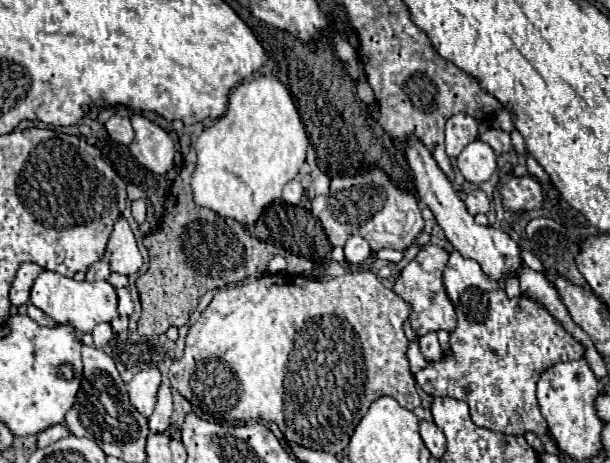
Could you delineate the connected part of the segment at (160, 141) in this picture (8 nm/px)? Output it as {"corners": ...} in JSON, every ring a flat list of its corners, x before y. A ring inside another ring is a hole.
{"corners":[[132,115,130,121,136,131,130,153,152,173,166,173,172,169,176,149,170,135,142,115]]}

